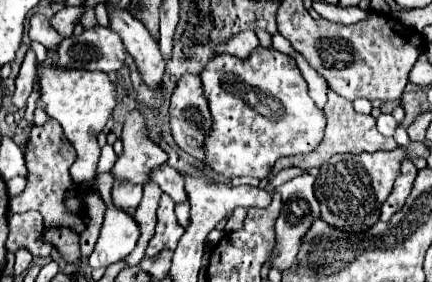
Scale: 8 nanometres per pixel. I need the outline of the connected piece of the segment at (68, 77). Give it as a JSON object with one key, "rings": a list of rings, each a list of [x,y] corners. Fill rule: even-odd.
{"rings":[[[51,65],[47,69],[41,69],[39,87],[41,87],[41,101],[45,103],[47,115],[61,123],[65,137],[71,141],[71,145],[77,151],[77,161],[71,167],[73,181],[81,183],[93,179],[99,161],[97,135],[105,129],[107,121],[113,115],[113,109],[117,107],[117,89],[113,81],[101,71],[55,69]]]}

